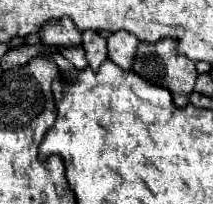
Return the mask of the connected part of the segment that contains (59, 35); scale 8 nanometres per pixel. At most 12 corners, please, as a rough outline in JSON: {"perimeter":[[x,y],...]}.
{"perimeter":[[71,18],[47,24],[45,46],[81,46]]}

